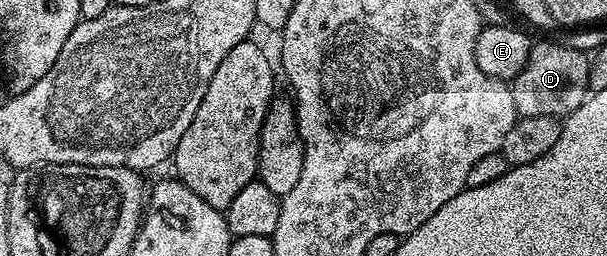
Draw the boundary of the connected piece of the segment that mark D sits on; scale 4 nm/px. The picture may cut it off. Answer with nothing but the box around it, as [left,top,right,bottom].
[511,43,590,119]

